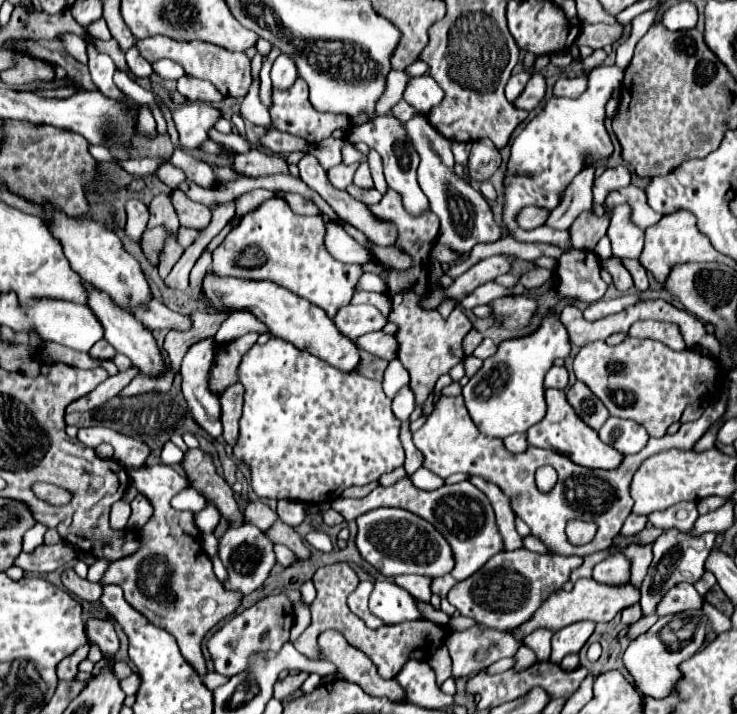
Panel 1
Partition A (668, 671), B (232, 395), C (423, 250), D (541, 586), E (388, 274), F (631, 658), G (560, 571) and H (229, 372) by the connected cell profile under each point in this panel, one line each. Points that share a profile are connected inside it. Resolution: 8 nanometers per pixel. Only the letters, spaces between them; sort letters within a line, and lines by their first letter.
A F
B
C E
D G
H

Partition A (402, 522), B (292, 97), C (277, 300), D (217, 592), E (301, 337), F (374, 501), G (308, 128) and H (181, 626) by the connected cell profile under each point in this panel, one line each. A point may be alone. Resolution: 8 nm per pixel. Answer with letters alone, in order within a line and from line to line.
A
B G
C E
D H
F

